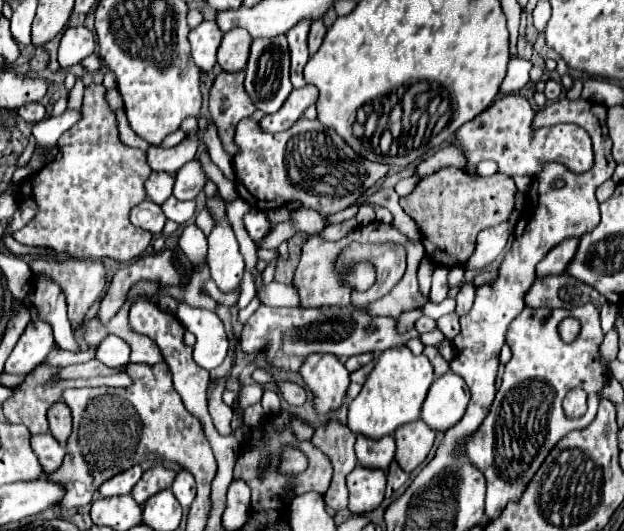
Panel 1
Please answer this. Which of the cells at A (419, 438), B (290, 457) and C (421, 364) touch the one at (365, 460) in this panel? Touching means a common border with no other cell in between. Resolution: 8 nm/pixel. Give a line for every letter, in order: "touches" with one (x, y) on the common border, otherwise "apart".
A: touches (395, 447)
B: apart
C: touches (373, 437)

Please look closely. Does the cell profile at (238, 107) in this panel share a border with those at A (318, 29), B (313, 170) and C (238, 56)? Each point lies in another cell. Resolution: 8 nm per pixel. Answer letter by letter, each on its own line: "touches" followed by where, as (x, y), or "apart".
A: apart
B: touches (234, 135)
C: touches (233, 71)

